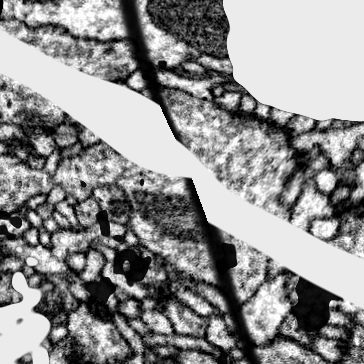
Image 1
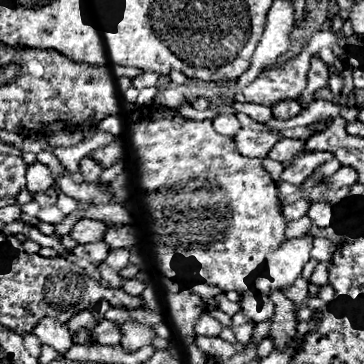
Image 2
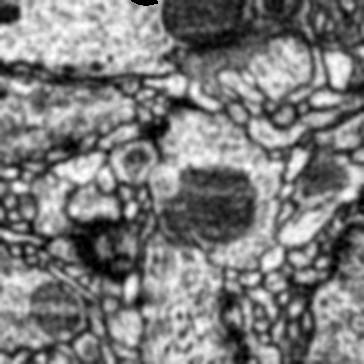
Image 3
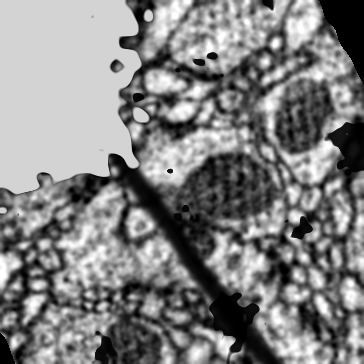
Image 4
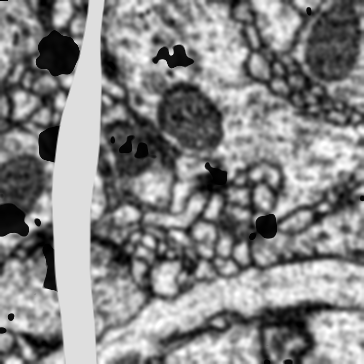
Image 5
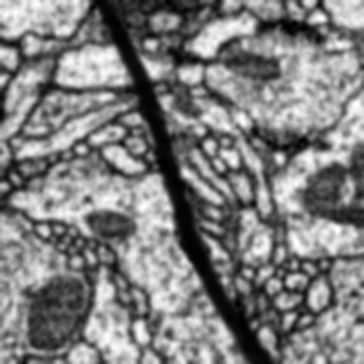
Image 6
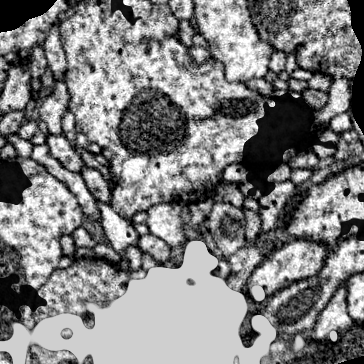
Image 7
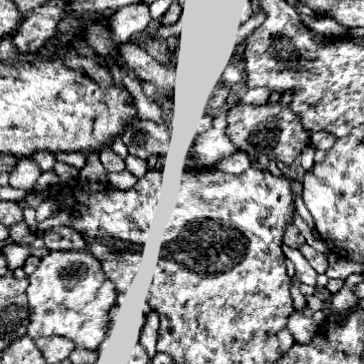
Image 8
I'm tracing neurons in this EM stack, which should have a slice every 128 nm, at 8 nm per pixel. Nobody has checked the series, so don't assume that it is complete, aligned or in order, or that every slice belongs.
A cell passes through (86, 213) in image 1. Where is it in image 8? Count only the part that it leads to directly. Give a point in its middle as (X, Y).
(111, 161)

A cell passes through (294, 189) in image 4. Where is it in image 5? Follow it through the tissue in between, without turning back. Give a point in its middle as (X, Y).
(58, 102)

